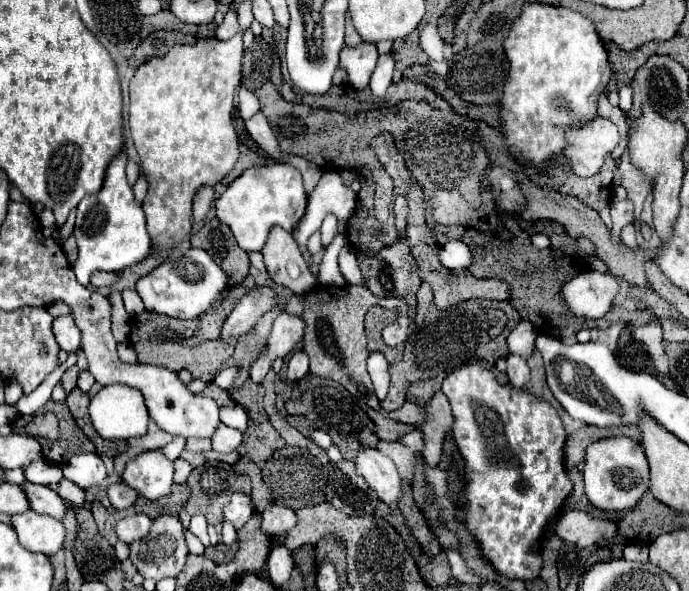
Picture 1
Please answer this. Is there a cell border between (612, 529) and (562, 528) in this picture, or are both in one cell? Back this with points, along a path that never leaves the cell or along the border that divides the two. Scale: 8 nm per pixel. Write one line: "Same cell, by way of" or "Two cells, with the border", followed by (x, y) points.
Same cell, by way of (587, 527)

